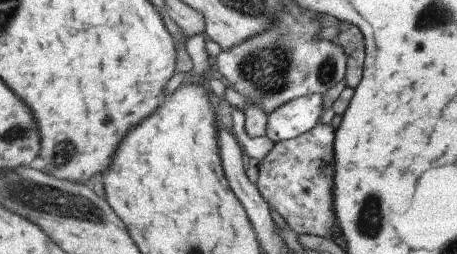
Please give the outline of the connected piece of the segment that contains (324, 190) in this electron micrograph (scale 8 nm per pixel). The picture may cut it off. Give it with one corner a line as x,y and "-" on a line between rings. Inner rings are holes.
318,122
295,138
274,143
273,148
258,162
258,193
297,234
330,238
329,231
332,228
338,232
331,204
333,139
331,125

